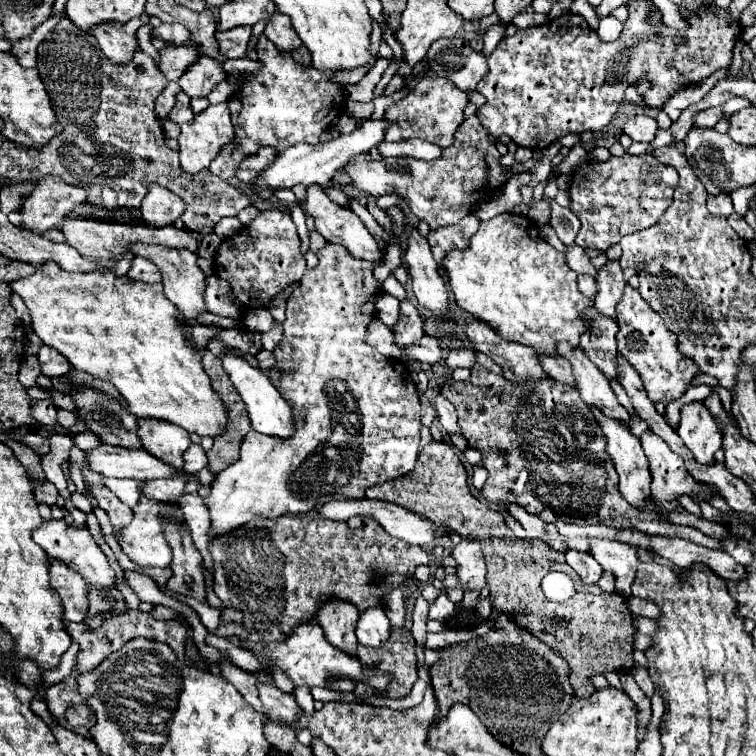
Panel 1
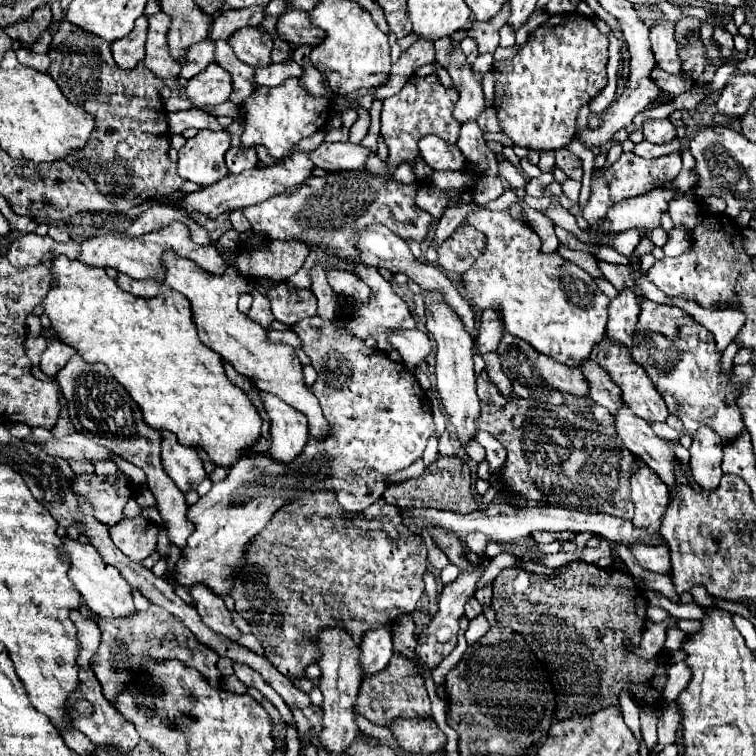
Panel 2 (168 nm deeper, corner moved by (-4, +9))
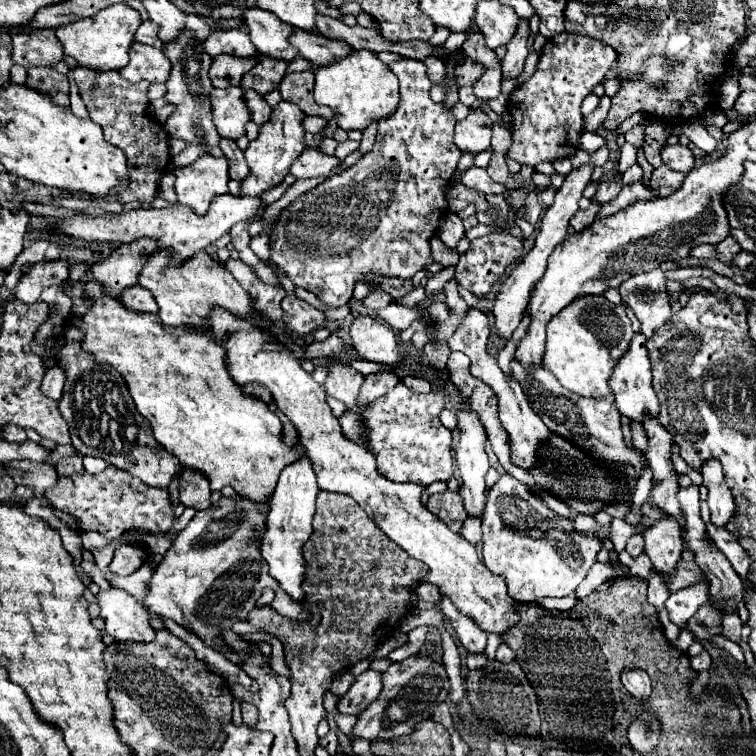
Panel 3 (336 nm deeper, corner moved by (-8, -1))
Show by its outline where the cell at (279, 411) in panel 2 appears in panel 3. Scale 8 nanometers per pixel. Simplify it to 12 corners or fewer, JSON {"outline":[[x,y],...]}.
{"outline":[[302,442],[272,494],[262,538],[270,576],[302,600],[302,546],[316,474]]}

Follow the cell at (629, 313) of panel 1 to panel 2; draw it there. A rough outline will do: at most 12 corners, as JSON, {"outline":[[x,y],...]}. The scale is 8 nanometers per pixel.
{"outline":[[644,300],[632,358],[690,436],[726,442],[744,384],[712,332]]}

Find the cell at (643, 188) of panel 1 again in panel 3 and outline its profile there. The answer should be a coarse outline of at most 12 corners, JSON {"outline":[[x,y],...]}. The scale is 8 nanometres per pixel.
{"outline":[[668,166],[652,172],[650,188],[660,196],[674,194],[684,182],[684,172]]}

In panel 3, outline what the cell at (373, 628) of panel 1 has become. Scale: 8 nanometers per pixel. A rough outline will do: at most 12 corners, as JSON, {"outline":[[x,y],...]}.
{"outline":[[364,670],[338,704],[360,714],[382,690],[382,672]]}

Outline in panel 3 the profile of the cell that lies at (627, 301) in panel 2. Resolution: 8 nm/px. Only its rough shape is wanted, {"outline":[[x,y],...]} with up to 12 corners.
{"outline":[[636,332],[608,386],[630,420],[658,416],[646,336]]}

